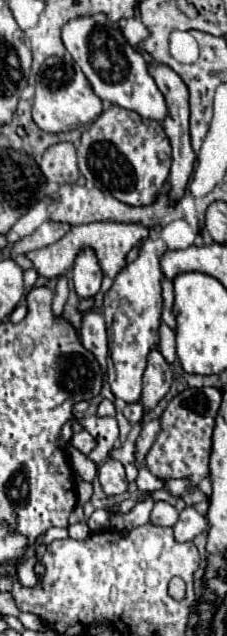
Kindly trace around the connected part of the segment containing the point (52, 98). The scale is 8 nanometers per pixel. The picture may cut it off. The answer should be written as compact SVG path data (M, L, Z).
M50 57L44 61L36 75L36 97L32 107L32 117L42 131L60 133L70 131L78 125L94 121L102 113L102 101L94 95L86 75L72 61L72 57Z

